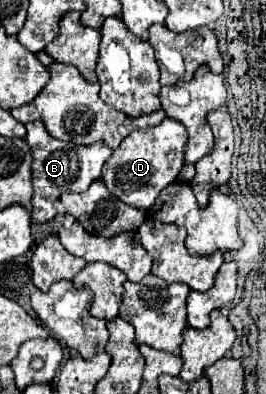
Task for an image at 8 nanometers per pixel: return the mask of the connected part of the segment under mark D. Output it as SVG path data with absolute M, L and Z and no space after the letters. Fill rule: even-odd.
M164 119L160 125L150 129L132 131L120 147L112 153L112 157L102 167L102 181L108 191L120 199L122 203L150 211L156 197L164 187L178 179L180 169L184 167L184 143L186 143L184 125L174 119Z

